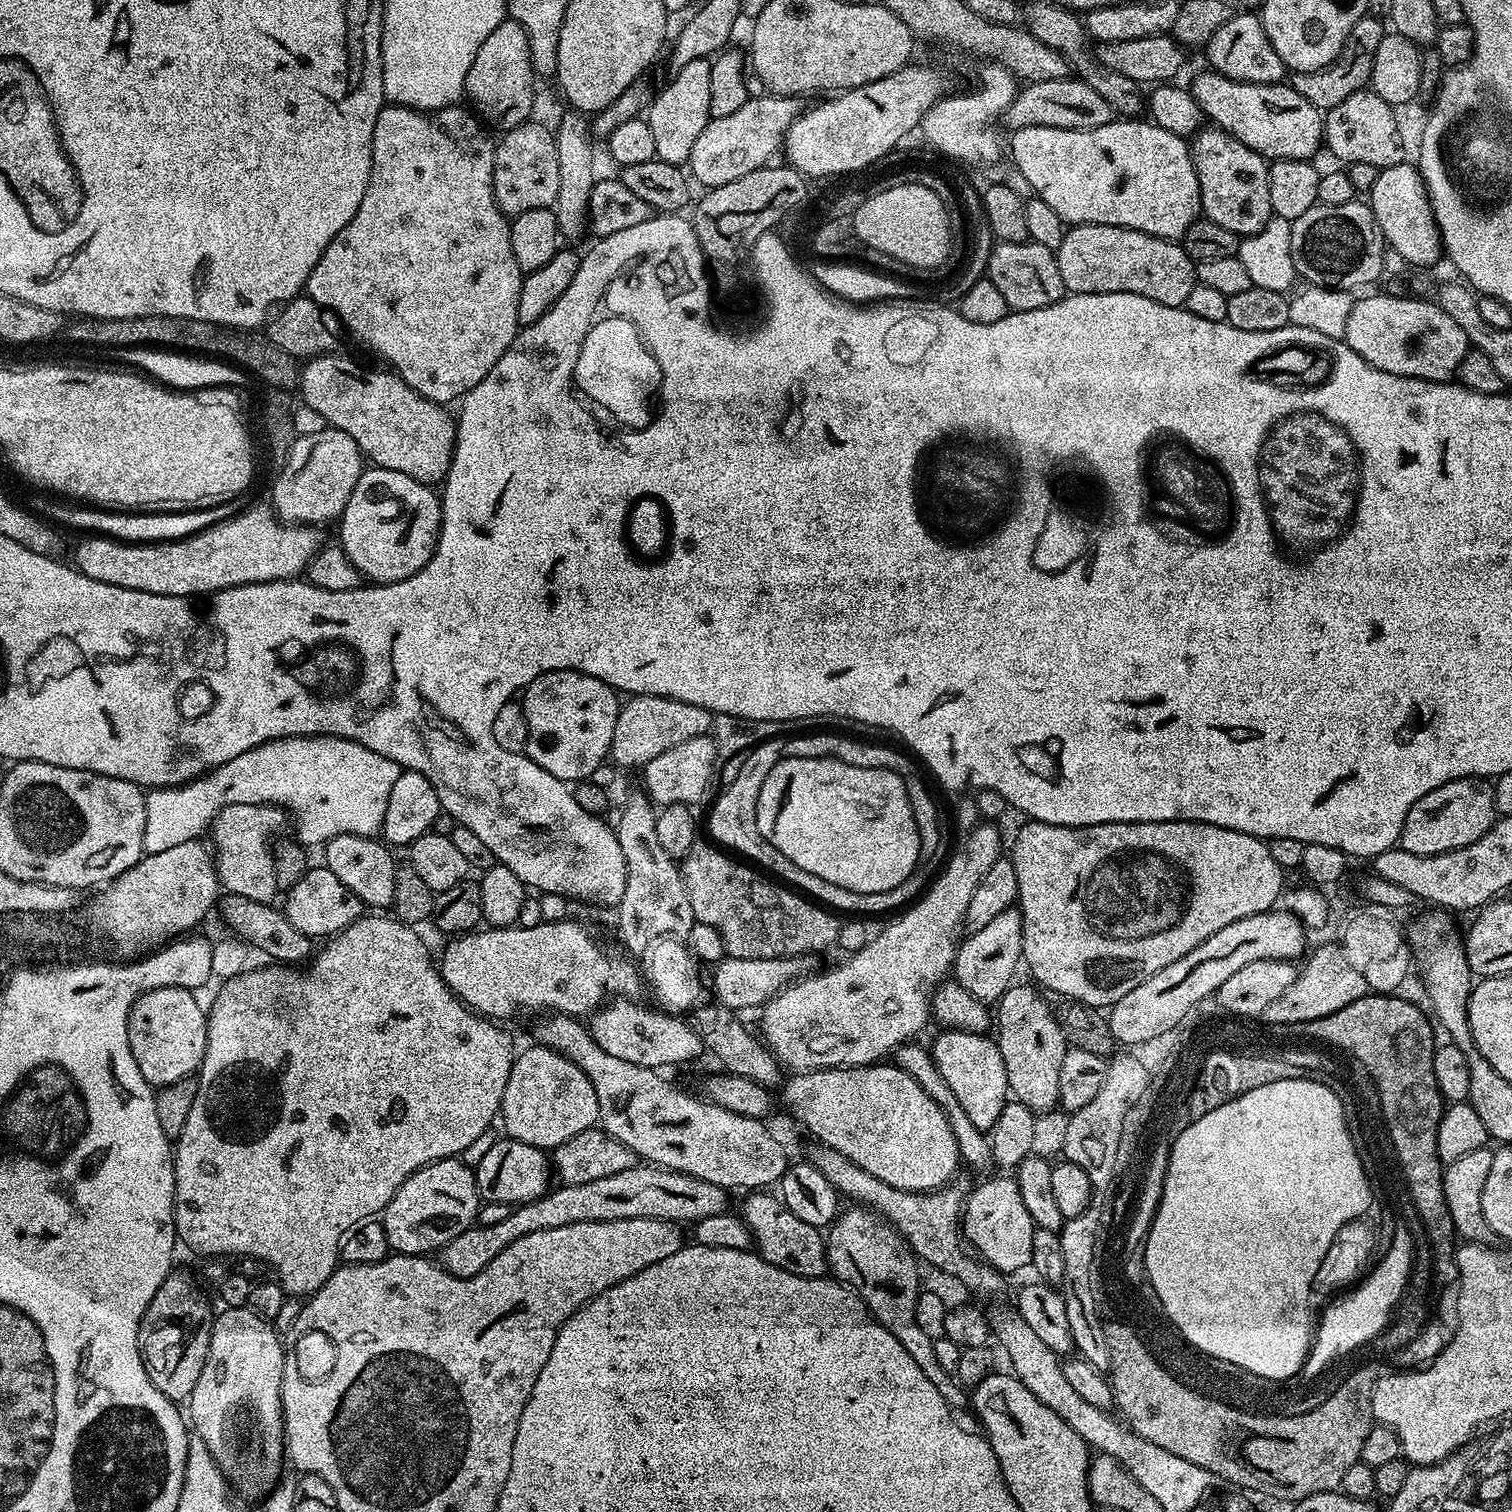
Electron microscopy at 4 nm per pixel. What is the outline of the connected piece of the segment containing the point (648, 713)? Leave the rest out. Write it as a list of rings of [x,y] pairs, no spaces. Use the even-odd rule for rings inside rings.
[[[632,696],[625,699],[620,706],[618,722],[614,722],[611,763],[620,770],[643,769],[645,764],[658,758],[658,754],[666,754],[666,750],[674,750],[678,742],[686,742],[686,738],[709,735],[712,731],[712,718],[713,713],[707,708],[694,706],[690,702],[678,702],[674,698]]]

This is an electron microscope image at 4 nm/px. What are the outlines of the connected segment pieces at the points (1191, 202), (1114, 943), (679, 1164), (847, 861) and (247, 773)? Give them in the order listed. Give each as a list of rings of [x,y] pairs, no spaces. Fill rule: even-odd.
[[[1116,118],[1111,124],[1098,126],[1094,130],[1058,130],[1054,126],[1026,126],[1017,128],[1012,135],[1012,164],[1014,168],[1021,172],[1022,178],[1030,182],[1035,192],[1035,199],[1046,202],[1046,206],[1051,206],[1057,213],[1058,218],[1064,220],[1065,225],[1075,226],[1078,224],[1109,224],[1119,228],[1129,228],[1146,232],[1151,236],[1157,236],[1163,240],[1173,242],[1179,241],[1186,230],[1201,215],[1200,207],[1200,187],[1196,171],[1192,165],[1192,153],[1187,139],[1178,134],[1170,134],[1170,130],[1162,130],[1162,126],[1153,124],[1148,118]]]
[[[1029,819],[1011,840],[1010,848],[1012,848],[1010,859],[1014,866],[1014,874],[1018,874],[1018,907],[1022,918],[1022,950],[1024,951],[1022,960],[1026,968],[1028,964],[1029,970],[1032,971],[1031,979],[1041,989],[1049,988],[1050,991],[1057,992],[1062,996],[1060,998],[1079,1001],[1099,1010],[1104,1008],[1103,1004],[1111,1006],[1118,1003],[1126,994],[1130,994],[1130,990],[1134,990],[1134,986],[1142,986],[1146,978],[1158,974],[1158,970],[1166,970],[1170,962],[1178,962],[1178,958],[1202,946],[1202,942],[1218,934],[1222,926],[1230,926],[1230,922],[1238,922],[1247,916],[1273,911],[1286,888],[1285,869],[1280,868],[1278,862],[1274,862],[1267,843],[1261,837],[1193,820],[1091,824],[1085,828],[1067,828]]]
[[[559,1014],[549,1015],[536,1028],[536,1036],[541,1045],[546,1048],[553,1048],[555,1052],[560,1052],[566,1059],[573,1060],[575,1064],[581,1068],[584,1073],[590,1078],[590,1082],[594,1086],[594,1094],[598,1094],[598,1114],[600,1119],[598,1121],[599,1127],[603,1128],[605,1132],[611,1134],[618,1142],[622,1142],[622,1146],[629,1148],[631,1152],[634,1153],[641,1161],[655,1164],[662,1168],[669,1168],[675,1172],[685,1172],[690,1174],[694,1178],[702,1178],[706,1182],[714,1182],[714,1186],[719,1188],[727,1188],[729,1190],[735,1190],[735,1188],[744,1188],[743,1190],[764,1190],[769,1186],[767,1184],[775,1185],[784,1176],[784,1172],[787,1170],[790,1157],[784,1153],[784,1148],[782,1145],[776,1141],[776,1136],[771,1132],[770,1129],[764,1125],[765,1121],[763,1119],[754,1116],[743,1116],[742,1114],[734,1114],[734,1110],[726,1110],[722,1106],[712,1103],[711,1100],[707,1098],[701,1098],[699,1100],[696,1096],[687,1096],[680,1088],[675,1088],[668,1080],[663,1080],[660,1077],[661,1073],[655,1068],[643,1068],[638,1066],[634,1062],[625,1062],[623,1058],[614,1058],[614,1054],[606,1054],[606,1050],[602,1050],[602,1046],[598,1046],[598,1042],[594,1042],[591,1031],[587,1027],[584,1028],[579,1019],[575,1016],[562,1016]]]
[[[833,756],[824,757],[787,757],[780,759],[779,762],[770,770],[769,776],[762,783],[762,790],[758,796],[757,822],[758,830],[766,842],[786,854],[794,866],[806,870],[806,874],[814,874],[818,878],[826,878],[826,882],[834,882],[834,886],[842,886],[842,890],[854,890],[862,894],[878,894],[886,890],[894,890],[902,882],[906,882],[917,871],[916,863],[922,860],[920,854],[920,835],[918,826],[914,822],[914,810],[910,810],[910,798],[906,794],[904,785],[905,777],[889,769],[862,769],[857,766],[843,764]]]
[[[314,736],[311,738],[285,738],[268,740],[257,748],[238,754],[222,768],[214,768],[197,780],[182,784],[179,788],[153,788],[145,795],[146,834],[144,835],[145,853],[170,850],[182,842],[201,837],[206,826],[226,806],[239,804],[267,804],[283,808],[296,823],[295,839],[301,845],[309,846],[315,840],[327,842],[338,838],[338,834],[358,834],[375,837],[384,827],[386,802],[390,802],[390,790],[398,782],[402,769],[395,760],[377,752],[368,752],[359,740],[347,740],[337,736]]]

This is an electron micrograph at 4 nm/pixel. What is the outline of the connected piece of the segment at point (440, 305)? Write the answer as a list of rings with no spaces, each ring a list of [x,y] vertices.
[[[401,104],[381,108],[372,135],[372,169],[362,202],[358,202],[358,214],[354,214],[354,218],[334,234],[330,246],[322,250],[322,258],[318,258],[318,266],[310,270],[306,285],[306,296],[322,309],[336,312],[337,318],[366,347],[373,348],[388,363],[385,365],[406,382],[406,386],[413,388],[419,396],[445,406],[451,405],[451,400],[456,402],[463,398],[470,389],[478,386],[478,382],[482,382],[482,378],[486,378],[486,374],[490,374],[490,370],[494,370],[494,362],[504,359],[518,331],[518,294],[525,277],[518,266],[518,258],[514,258],[514,246],[510,246],[512,226],[509,217],[498,207],[492,193],[496,144],[484,133],[485,125],[465,108],[453,106],[437,112],[419,112]]]

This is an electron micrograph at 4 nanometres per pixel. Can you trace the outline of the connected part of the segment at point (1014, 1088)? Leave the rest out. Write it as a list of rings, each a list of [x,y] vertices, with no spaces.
[[[1013,983],[1000,995],[994,1008],[995,1015],[997,1012],[1000,1017],[997,1020],[995,1017],[994,1028],[1000,1031],[998,1043],[1002,1062],[1006,1066],[1011,1099],[1031,1112],[1043,1114],[1060,1103],[1058,1077],[1062,1070],[1062,1058],[1066,1058],[1070,1045],[1053,1006],[1051,1008],[1039,996],[1041,993],[1031,983],[1028,984]]]

